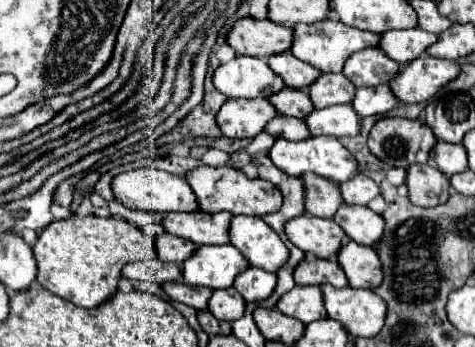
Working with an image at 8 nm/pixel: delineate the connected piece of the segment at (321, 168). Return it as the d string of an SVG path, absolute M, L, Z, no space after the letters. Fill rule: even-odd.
M309 137L307 141L287 141L277 139L273 147L269 149L269 159L273 165L287 175L303 175L303 173L315 173L325 179L331 179L335 183L343 183L351 179L357 173L357 161L355 157L339 143L337 137Z

